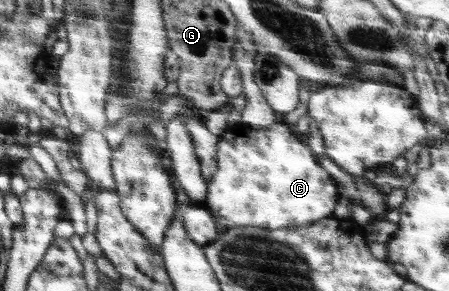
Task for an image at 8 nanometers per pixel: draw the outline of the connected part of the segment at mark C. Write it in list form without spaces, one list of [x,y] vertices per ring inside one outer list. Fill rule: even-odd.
[[[278,122],[272,127],[268,128],[250,128],[248,125],[224,130],[220,134],[220,142],[217,152],[217,174],[215,174],[210,181],[208,198],[205,200],[205,207],[210,214],[216,219],[226,218],[227,222],[230,222],[230,226],[264,226],[264,228],[290,228],[290,227],[304,227],[312,224],[312,222],[318,222],[320,218],[324,219],[324,216],[330,217],[330,214],[334,212],[334,208],[338,206],[338,200],[340,200],[340,192],[338,192],[338,186],[334,182],[334,178],[316,162],[314,158],[313,149],[306,144],[302,144],[288,126],[284,126],[284,122]]]

